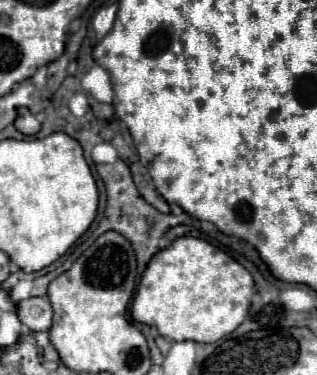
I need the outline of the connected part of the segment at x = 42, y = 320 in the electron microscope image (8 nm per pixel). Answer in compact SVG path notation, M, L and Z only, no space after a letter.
M29 297L17 303L17 315L31 331L49 331L53 321L53 309L47 297Z

